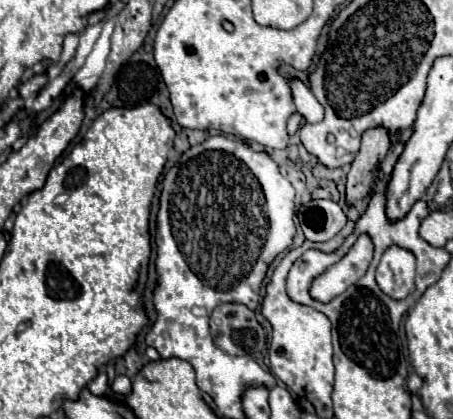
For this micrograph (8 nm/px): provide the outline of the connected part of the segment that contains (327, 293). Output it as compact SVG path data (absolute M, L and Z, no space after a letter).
M363 234L349 248L343 260L339 260L331 268L327 268L323 276L317 276L313 280L313 286L309 290L311 296L319 302L331 302L335 296L343 294L351 284L355 284L367 272L371 258L373 258L373 244L371 238Z

